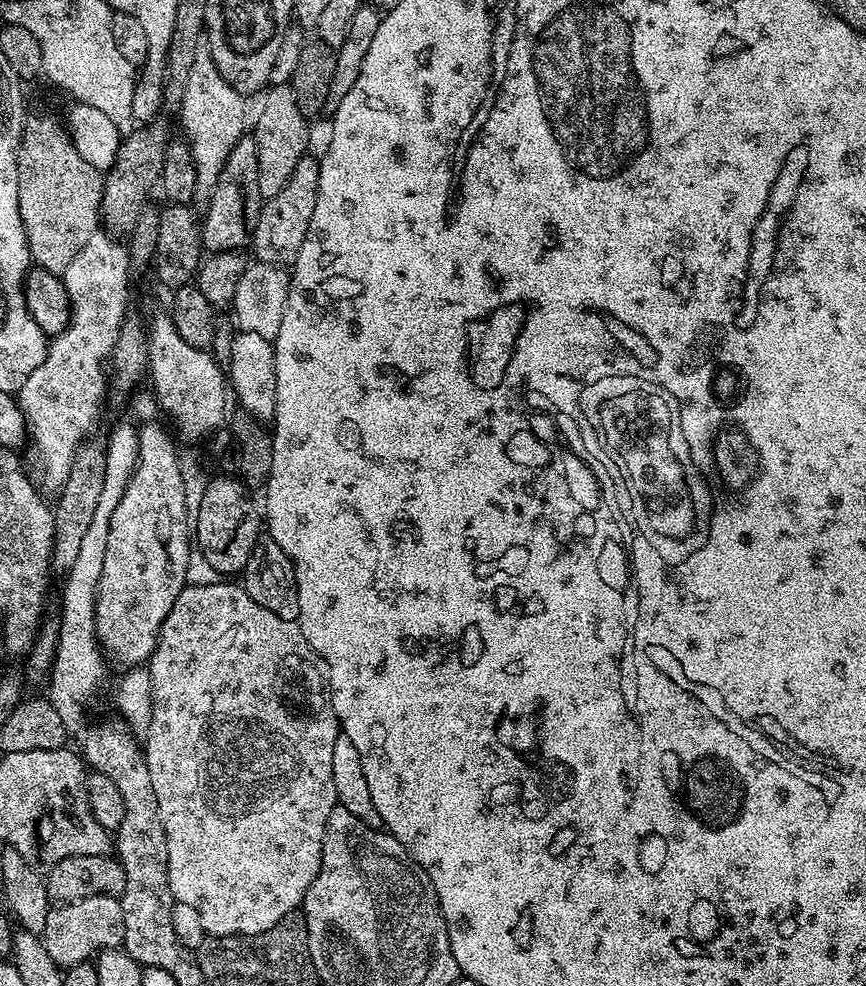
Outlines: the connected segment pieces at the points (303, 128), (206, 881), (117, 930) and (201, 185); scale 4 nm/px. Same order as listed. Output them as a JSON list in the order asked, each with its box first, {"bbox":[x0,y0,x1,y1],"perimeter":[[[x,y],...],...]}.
[{"bbox":[254,83,310,201],"perimeter":[[[287,83],[269,87],[263,96],[264,105],[256,116],[254,135],[258,150],[258,190],[261,201],[266,201],[274,198],[274,194],[278,194],[278,190],[282,190],[286,182],[290,182],[290,174],[294,174],[294,166],[298,166],[298,162],[309,151],[310,120],[302,114],[302,110],[298,110],[298,102]]]},{"bbox":[142,582,342,936],"perimeter":[[[217,582],[210,585],[189,584],[178,594],[178,598],[174,602],[170,614],[166,614],[166,620],[162,622],[162,626],[160,627],[160,637],[156,643],[156,648],[152,651],[151,658],[146,661],[146,667],[150,674],[150,683],[153,687],[153,708],[149,728],[146,733],[148,745],[145,743],[142,751],[144,753],[144,760],[148,764],[148,769],[150,770],[150,782],[154,782],[154,794],[158,798],[158,810],[160,811],[160,817],[162,818],[162,826],[166,830],[168,881],[170,882],[173,901],[178,904],[185,904],[186,906],[194,906],[194,910],[198,910],[198,914],[202,917],[202,926],[204,927],[205,933],[209,936],[253,936],[259,932],[270,930],[283,918],[283,916],[297,911],[304,903],[306,890],[310,890],[310,886],[318,874],[320,863],[322,862],[322,842],[324,841],[324,835],[326,834],[326,822],[330,818],[330,810],[334,810],[338,807],[336,802],[336,791],[334,790],[333,759],[334,742],[342,733],[340,731],[340,722],[337,720],[334,710],[332,709],[332,701],[326,687],[325,677],[322,675],[319,667],[316,669],[315,666],[312,665],[313,657],[310,655],[308,643],[302,634],[299,623],[295,620],[278,618],[278,614],[270,614],[270,610],[266,610],[264,606],[258,606],[258,602],[254,602],[254,598],[250,598],[250,594],[246,594],[239,583],[228,583],[232,582]]]},{"bbox":[42,896,124,970],"perimeter":[[[91,896],[73,904],[53,907],[46,918],[42,939],[46,954],[50,954],[50,958],[54,958],[54,962],[64,970],[91,961],[109,948],[120,948],[124,943],[124,919],[119,899],[115,896]]]},{"bbox":[178,50,246,198],"perimeter":[[[207,50],[199,51],[191,63],[178,113],[184,136],[188,139],[186,148],[194,162],[197,197],[206,198],[211,194],[212,187],[218,182],[218,174],[222,174],[222,166],[226,166],[230,150],[234,150],[234,146],[246,135],[244,100],[245,97],[234,90],[234,86],[230,86],[222,74],[218,74],[218,66],[214,66],[211,54]]]}]

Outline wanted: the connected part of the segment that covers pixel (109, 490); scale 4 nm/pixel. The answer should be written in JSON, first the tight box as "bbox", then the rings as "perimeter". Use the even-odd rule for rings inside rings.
{"bbox":[46,422,139,740],"perimeter":[[[120,422],[113,426],[109,438],[106,438],[106,459],[110,463],[105,468],[104,487],[92,521],[84,533],[74,564],[65,573],[67,576],[62,590],[61,618],[57,623],[56,652],[50,669],[52,680],[46,692],[46,699],[61,717],[68,740],[79,739],[87,732],[86,704],[96,690],[96,683],[104,674],[104,655],[96,637],[96,594],[99,592],[102,558],[105,557],[109,538],[110,518],[113,517],[114,508],[128,485],[128,477],[132,475],[134,461],[139,459],[138,432],[139,429],[134,424],[132,426],[128,422]],[[115,460],[123,460],[124,467]]]}

